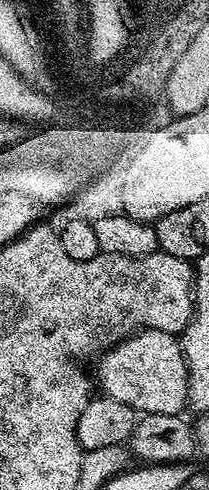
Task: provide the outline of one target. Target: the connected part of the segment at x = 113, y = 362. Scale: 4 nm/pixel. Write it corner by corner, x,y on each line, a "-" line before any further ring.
143,329
121,340
115,348
108,349
99,357
100,384
103,395
126,402
137,414
170,414
179,416
189,407
188,403
188,363
184,360
183,343
173,333

